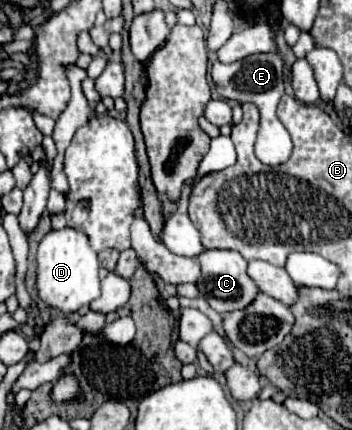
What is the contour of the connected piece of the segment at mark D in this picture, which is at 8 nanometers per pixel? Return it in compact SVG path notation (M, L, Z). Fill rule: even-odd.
M70 226L62 230L50 230L38 246L38 296L52 308L62 310L62 314L72 314L80 310L84 304L90 304L98 298L98 270L98 254L90 246L90 240L84 232Z

